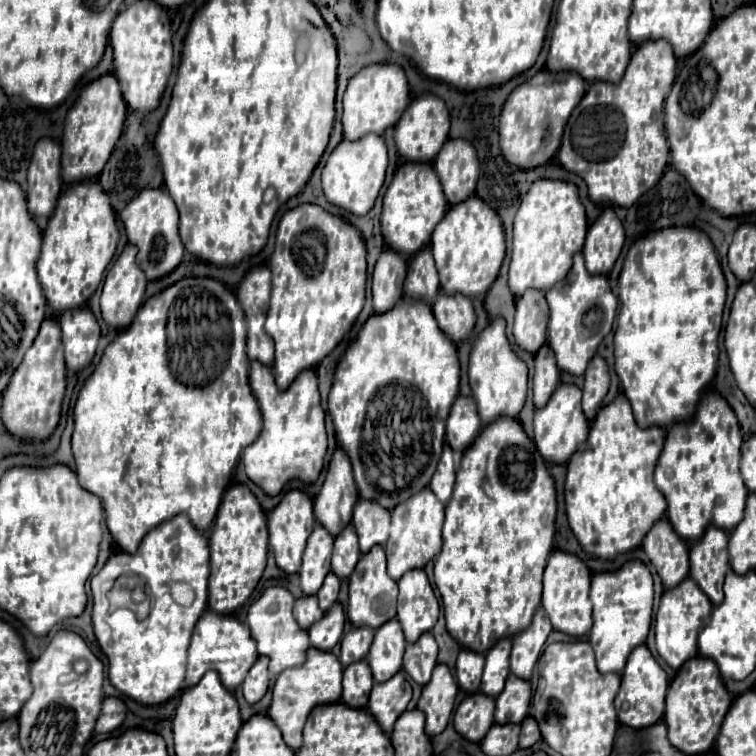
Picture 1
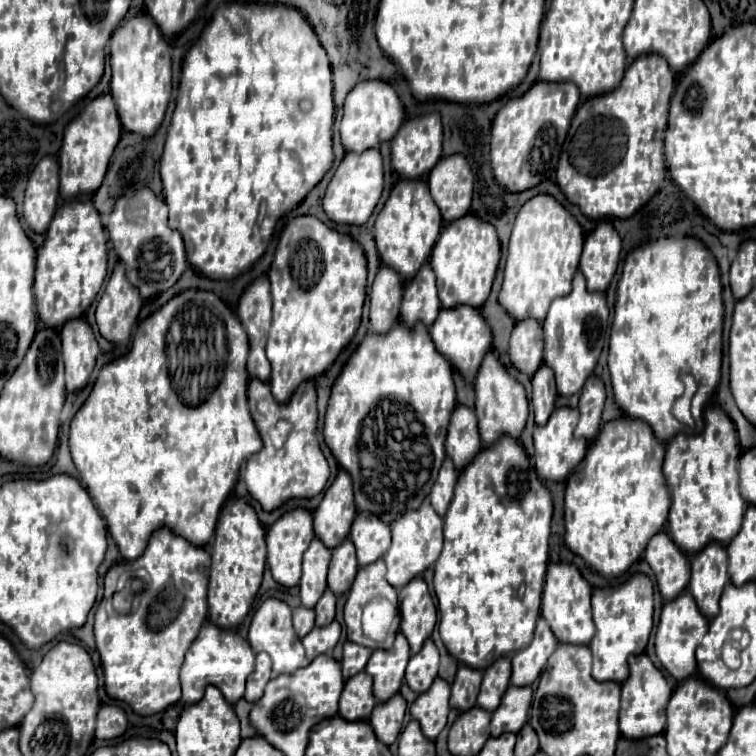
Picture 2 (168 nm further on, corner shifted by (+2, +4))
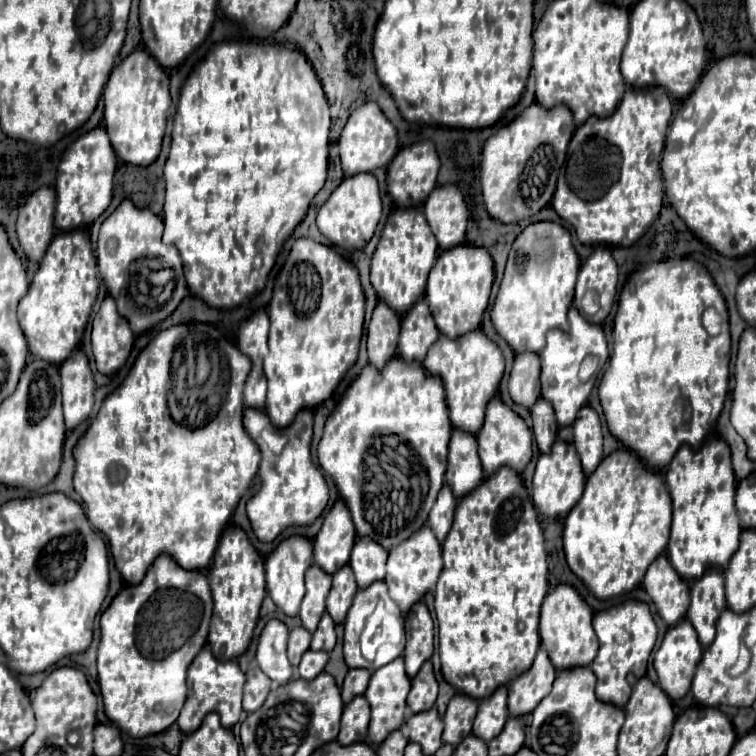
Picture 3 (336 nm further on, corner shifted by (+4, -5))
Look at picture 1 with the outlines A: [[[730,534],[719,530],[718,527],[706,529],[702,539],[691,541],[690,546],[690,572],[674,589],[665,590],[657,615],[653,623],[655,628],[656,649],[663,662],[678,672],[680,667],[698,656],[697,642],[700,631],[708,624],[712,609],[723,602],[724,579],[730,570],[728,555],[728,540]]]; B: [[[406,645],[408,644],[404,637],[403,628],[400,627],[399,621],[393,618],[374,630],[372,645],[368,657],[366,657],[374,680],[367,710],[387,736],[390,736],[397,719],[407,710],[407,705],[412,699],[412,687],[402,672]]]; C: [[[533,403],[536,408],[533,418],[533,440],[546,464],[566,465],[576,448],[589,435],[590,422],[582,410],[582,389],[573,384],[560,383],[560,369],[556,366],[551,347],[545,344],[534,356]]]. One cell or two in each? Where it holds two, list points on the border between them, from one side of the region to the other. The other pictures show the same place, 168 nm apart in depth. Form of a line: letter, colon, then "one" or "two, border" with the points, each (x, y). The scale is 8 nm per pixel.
A: two, border (690, 576), (701, 591), (713, 606)
B: two, border (401, 671), (399, 670), (382, 682), (374, 682)
C: two, border (560, 383), (546, 403), (536, 409)

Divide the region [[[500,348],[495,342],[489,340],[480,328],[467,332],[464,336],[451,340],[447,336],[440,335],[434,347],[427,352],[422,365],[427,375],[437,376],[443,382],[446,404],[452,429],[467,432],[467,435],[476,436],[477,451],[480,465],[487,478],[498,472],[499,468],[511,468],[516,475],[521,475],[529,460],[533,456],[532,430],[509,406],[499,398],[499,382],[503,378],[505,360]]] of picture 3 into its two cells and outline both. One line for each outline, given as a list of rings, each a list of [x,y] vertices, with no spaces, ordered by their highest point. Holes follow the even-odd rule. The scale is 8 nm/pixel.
[[[480,328],[455,340],[440,335],[434,347],[427,352],[422,365],[427,375],[437,376],[443,382],[452,429],[477,437],[485,421],[489,401],[499,396],[499,382],[505,370],[503,357],[497,344],[489,340]]]
[[[499,396],[489,401],[484,424],[476,437],[480,465],[487,478],[503,467],[511,468],[516,472],[516,475],[522,474],[533,456],[531,449],[533,435],[532,430],[527,426],[526,422],[509,406],[505,405]]]

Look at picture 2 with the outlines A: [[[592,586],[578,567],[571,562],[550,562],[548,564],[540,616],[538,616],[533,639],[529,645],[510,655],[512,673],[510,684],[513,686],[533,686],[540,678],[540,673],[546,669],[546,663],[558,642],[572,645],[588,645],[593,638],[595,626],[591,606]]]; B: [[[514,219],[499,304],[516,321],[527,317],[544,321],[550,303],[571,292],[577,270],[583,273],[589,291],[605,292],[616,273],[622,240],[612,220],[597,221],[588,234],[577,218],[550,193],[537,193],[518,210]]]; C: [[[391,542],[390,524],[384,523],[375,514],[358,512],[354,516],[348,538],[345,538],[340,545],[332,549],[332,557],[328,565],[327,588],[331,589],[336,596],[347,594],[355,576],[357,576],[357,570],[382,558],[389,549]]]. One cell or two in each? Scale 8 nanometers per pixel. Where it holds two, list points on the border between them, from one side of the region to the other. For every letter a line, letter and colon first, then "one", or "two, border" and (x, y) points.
A: two, border (540, 616), (546, 620), (558, 641)
B: two, border (586, 234), (583, 239), (578, 269)
C: two, border (348, 537), (355, 549), (356, 560), (360, 566)

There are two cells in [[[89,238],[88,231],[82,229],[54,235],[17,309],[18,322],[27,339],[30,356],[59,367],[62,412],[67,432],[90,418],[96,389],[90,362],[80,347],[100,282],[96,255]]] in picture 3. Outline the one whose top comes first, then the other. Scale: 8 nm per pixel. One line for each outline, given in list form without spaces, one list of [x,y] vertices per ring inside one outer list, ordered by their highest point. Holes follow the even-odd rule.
[[[74,230],[68,233],[59,232],[54,235],[46,250],[46,255],[39,263],[37,273],[29,285],[27,294],[19,301],[17,309],[18,322],[23,334],[27,339],[28,351],[31,357],[43,360],[44,363],[59,367],[66,363],[77,347],[82,344],[83,332],[87,322],[90,320],[91,310],[97,298],[99,275],[96,264],[96,255],[92,250],[91,240],[89,240],[87,230]]]
[[[81,347],[71,353],[66,363],[60,364],[60,395],[67,432],[89,419],[93,412],[96,385],[88,357]]]

